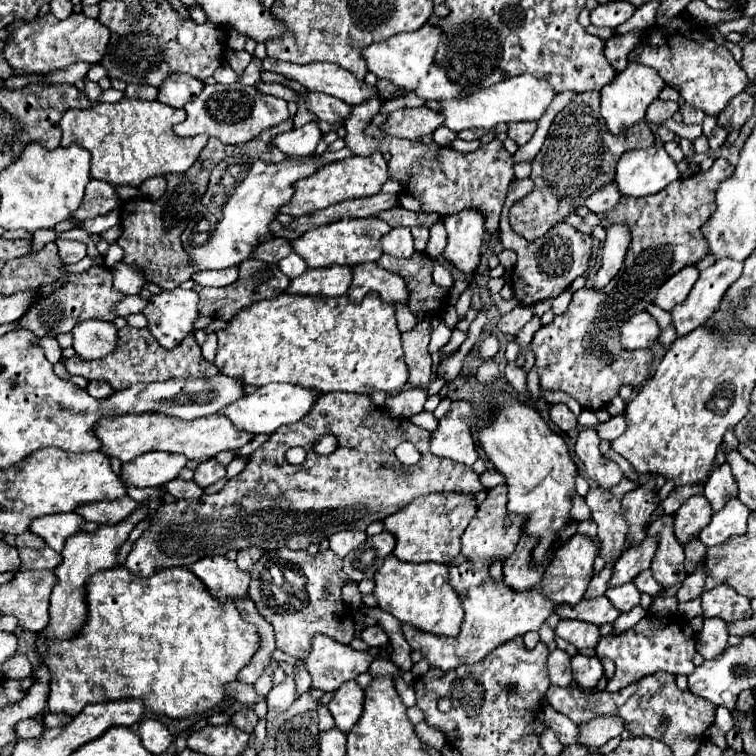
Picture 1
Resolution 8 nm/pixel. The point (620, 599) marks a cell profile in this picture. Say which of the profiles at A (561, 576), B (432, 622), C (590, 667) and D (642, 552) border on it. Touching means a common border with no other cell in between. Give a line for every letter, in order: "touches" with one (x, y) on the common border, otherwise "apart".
A: apart
B: apart
C: apart
D: touches (620, 585)

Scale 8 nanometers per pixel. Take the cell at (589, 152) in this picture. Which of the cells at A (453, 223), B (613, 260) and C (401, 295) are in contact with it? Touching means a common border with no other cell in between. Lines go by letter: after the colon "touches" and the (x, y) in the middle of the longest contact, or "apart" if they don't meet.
A: apart
B: apart
C: apart

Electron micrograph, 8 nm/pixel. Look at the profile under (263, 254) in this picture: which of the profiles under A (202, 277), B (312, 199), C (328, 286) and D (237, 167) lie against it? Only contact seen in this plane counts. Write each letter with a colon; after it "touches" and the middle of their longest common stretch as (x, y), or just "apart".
A: apart
B: apart
C: apart
D: touches (260, 244)

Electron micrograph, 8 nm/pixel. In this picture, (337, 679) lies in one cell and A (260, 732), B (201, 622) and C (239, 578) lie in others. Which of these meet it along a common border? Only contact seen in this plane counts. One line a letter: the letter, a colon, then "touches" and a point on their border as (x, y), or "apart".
A: apart
B: apart
C: apart

